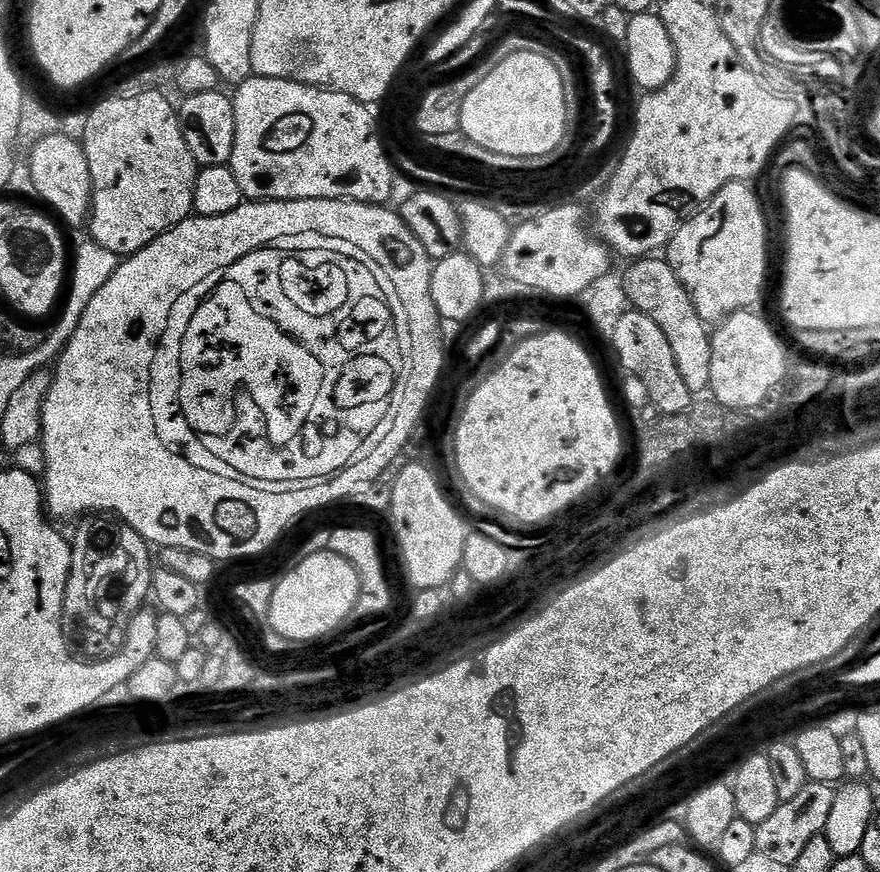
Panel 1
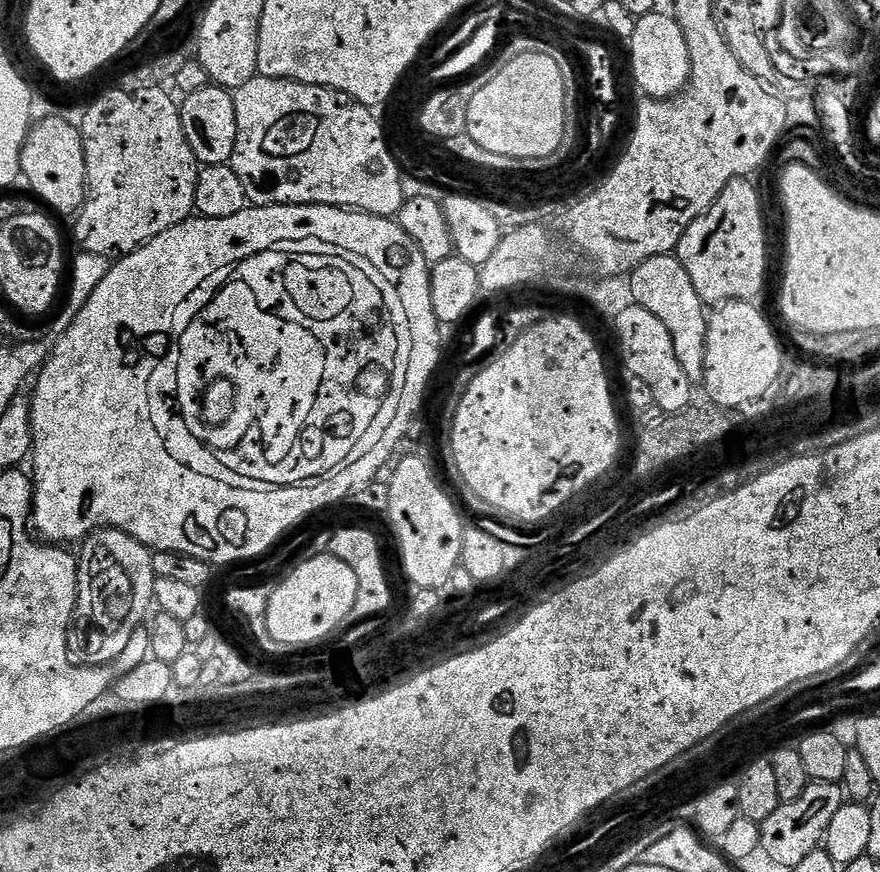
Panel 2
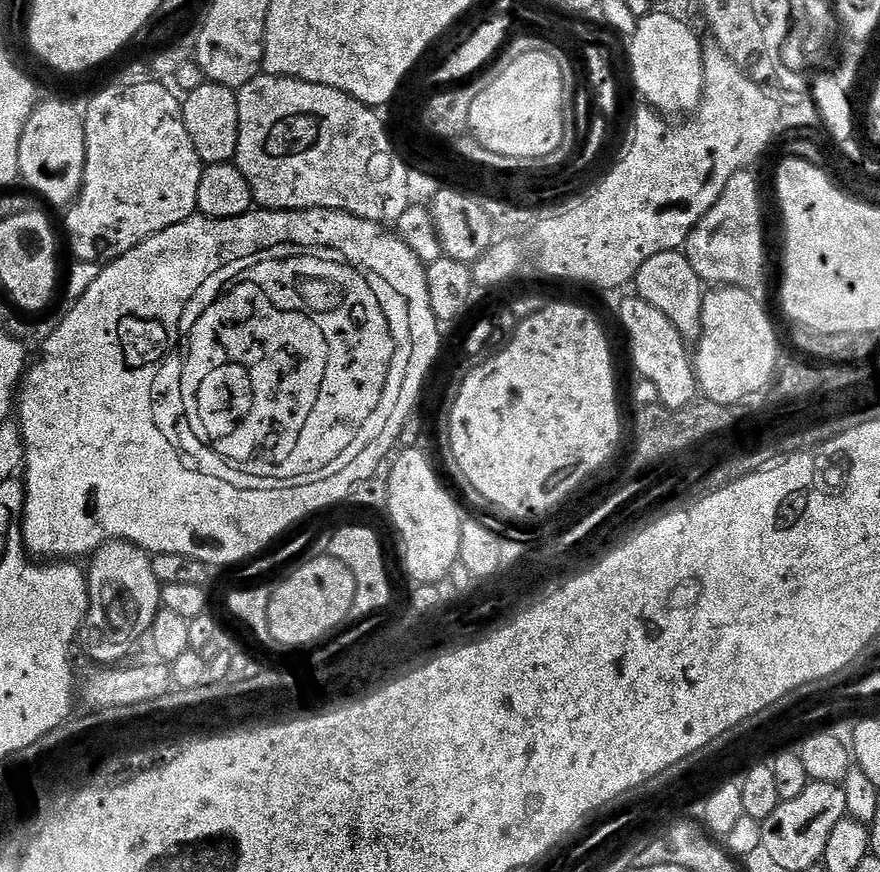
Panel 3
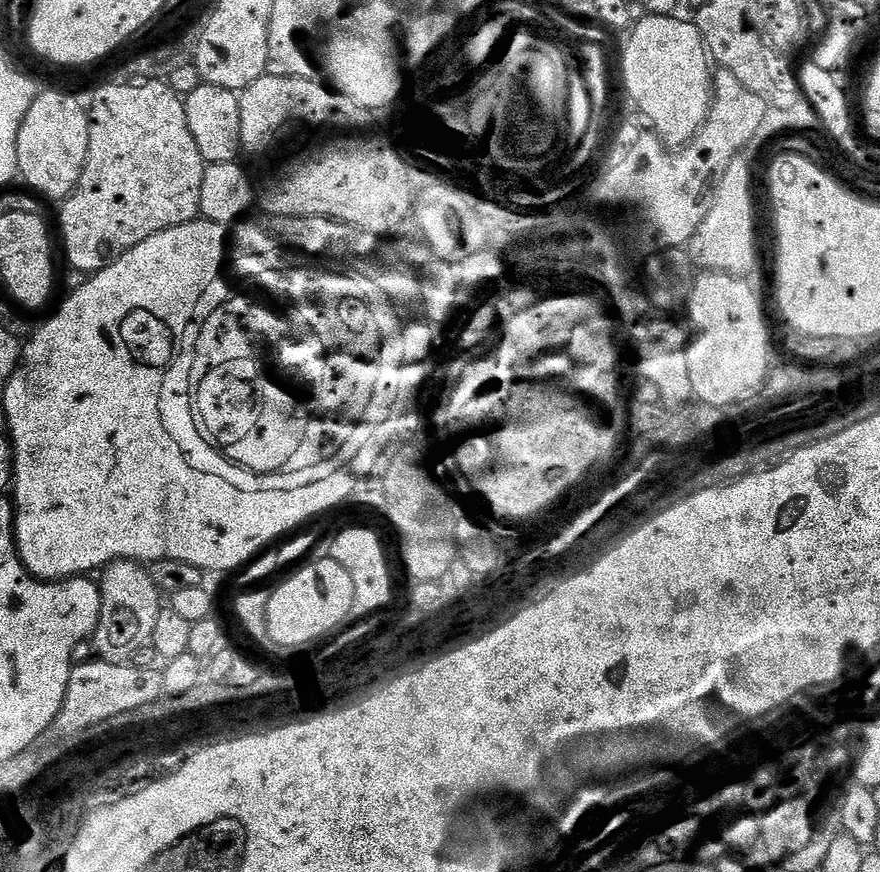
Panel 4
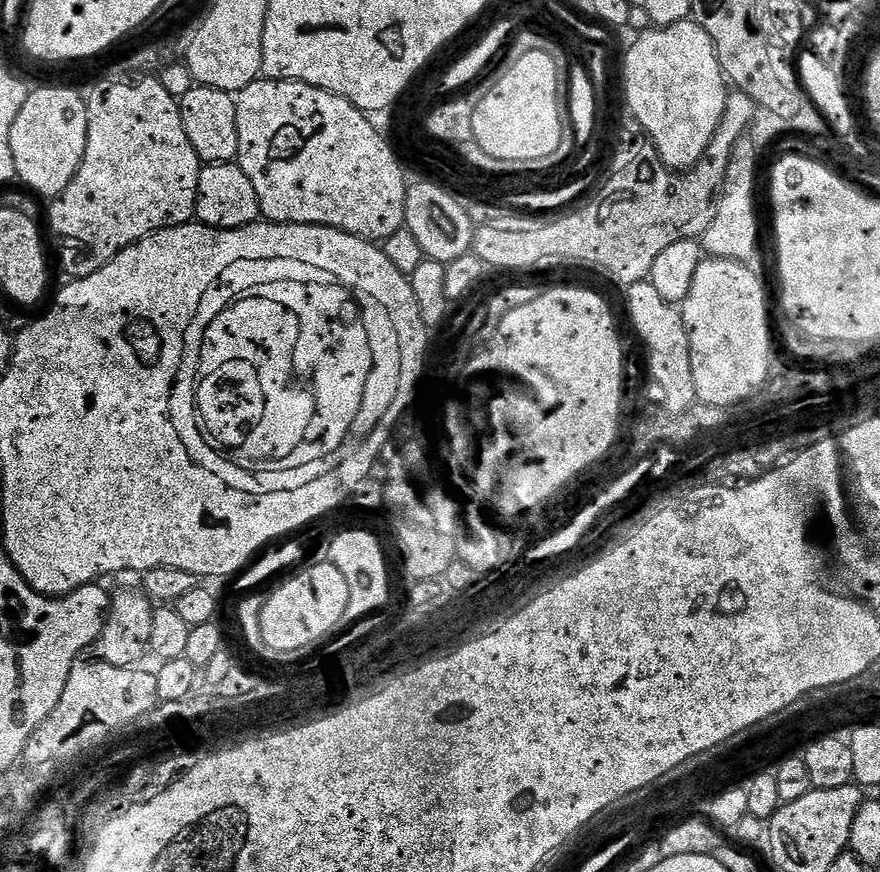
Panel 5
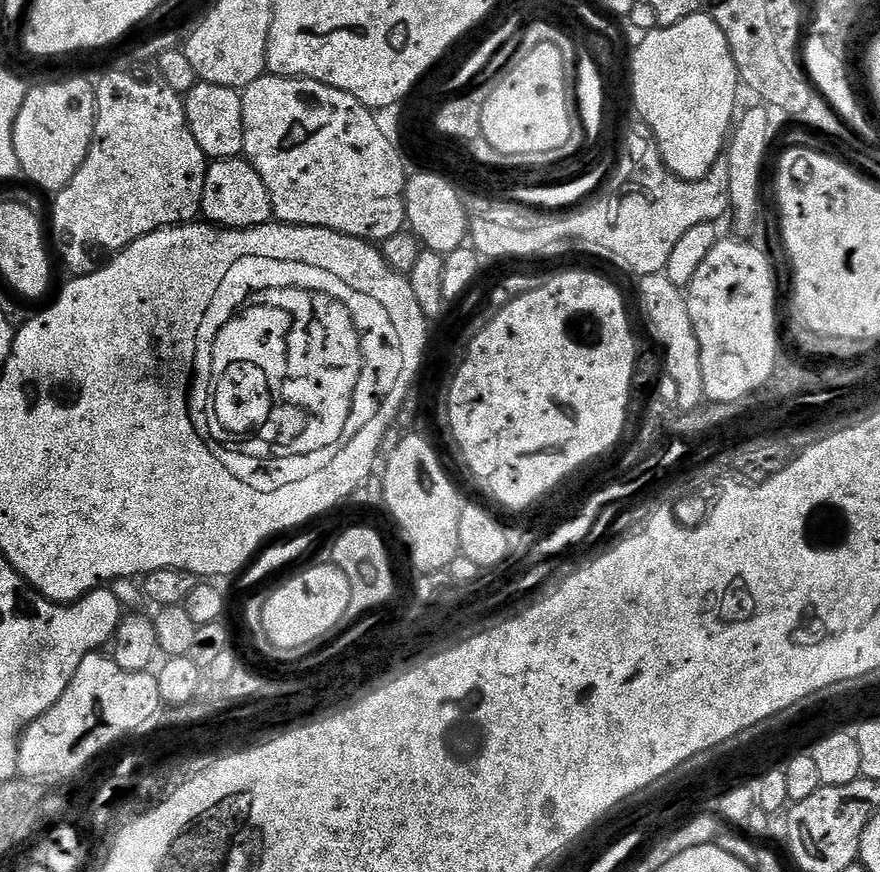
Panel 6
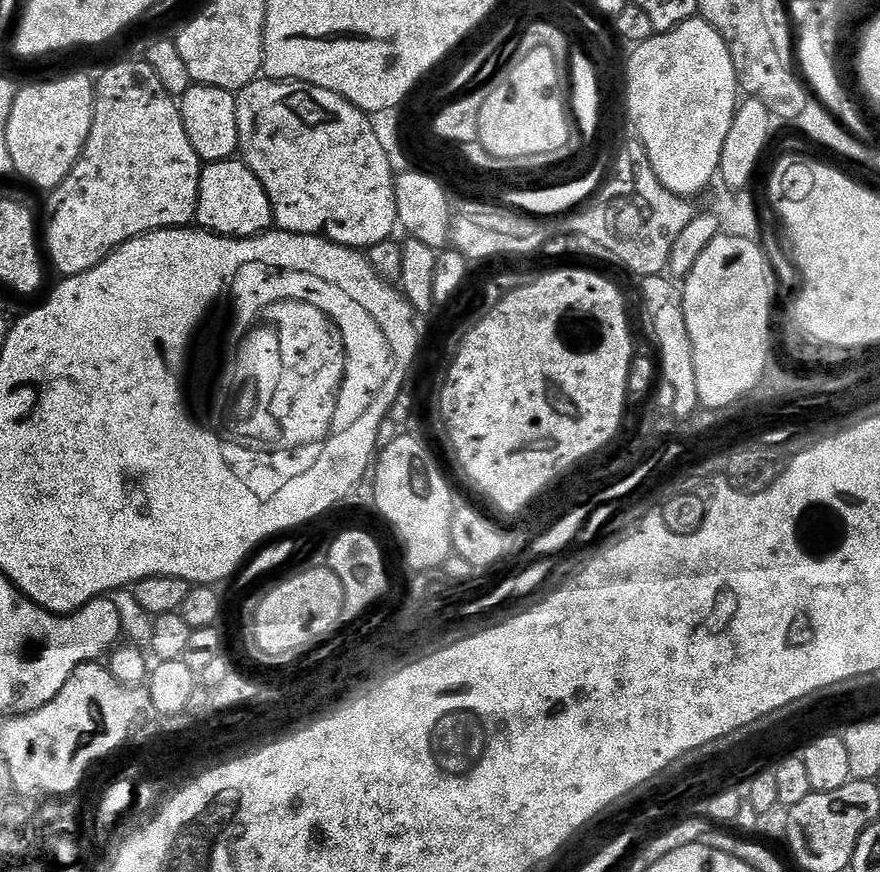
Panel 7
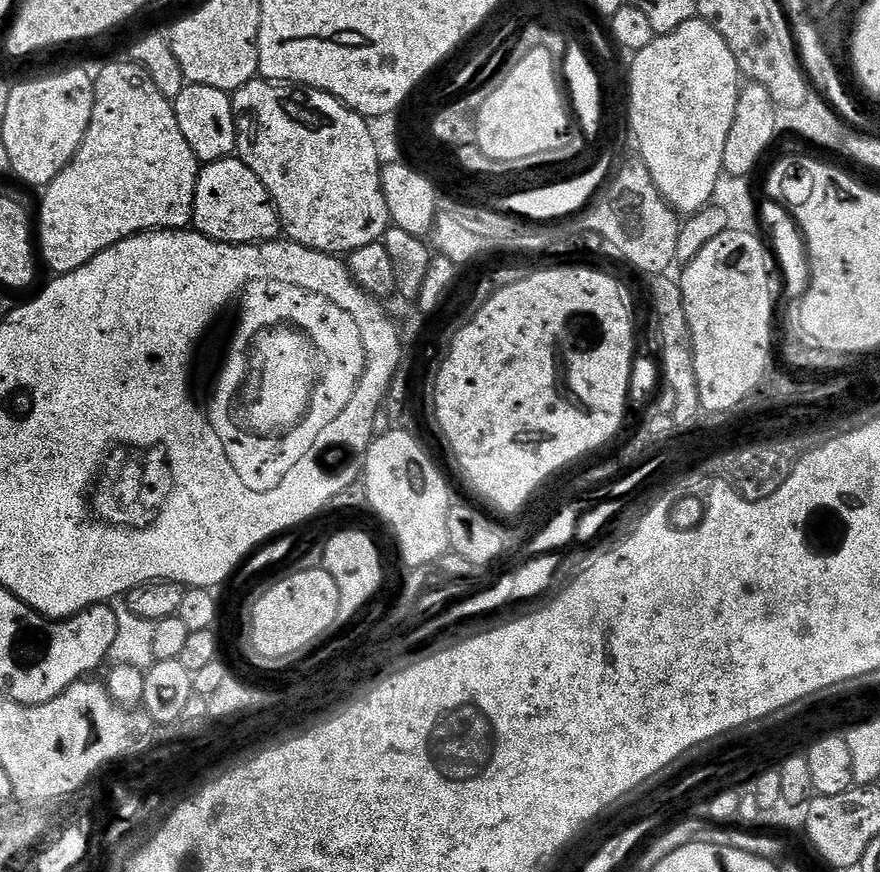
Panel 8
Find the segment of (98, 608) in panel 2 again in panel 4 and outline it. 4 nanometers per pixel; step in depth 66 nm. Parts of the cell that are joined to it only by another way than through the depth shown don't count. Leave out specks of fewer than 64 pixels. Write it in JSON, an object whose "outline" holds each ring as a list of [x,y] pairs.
{"outline":[[[116,560],[107,565],[101,575],[102,582],[98,584],[100,618],[92,635],[92,643],[101,661],[123,665],[136,650],[151,641],[158,614],[162,611],[162,594],[149,578],[147,569],[137,561]]]}

